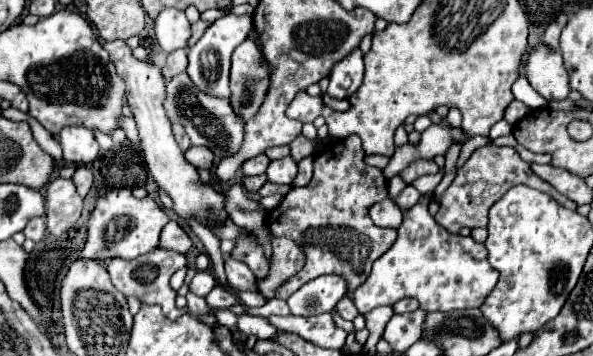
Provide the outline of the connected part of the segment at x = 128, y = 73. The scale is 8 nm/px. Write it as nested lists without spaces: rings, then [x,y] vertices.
[[[114,40],[104,44],[108,50],[112,62],[116,64],[116,72],[126,82],[126,98],[132,106],[134,120],[142,138],[142,150],[146,158],[146,168],[160,190],[164,190],[174,200],[174,212],[186,220],[186,218],[198,218],[204,224],[208,224],[210,218],[214,220],[226,220],[228,214],[224,212],[224,196],[216,192],[212,186],[206,186],[200,182],[196,168],[190,166],[190,162],[184,158],[184,152],[174,140],[170,120],[162,108],[164,100],[164,78],[160,74],[160,68],[154,62],[138,60],[132,54],[132,48],[124,40]]]

